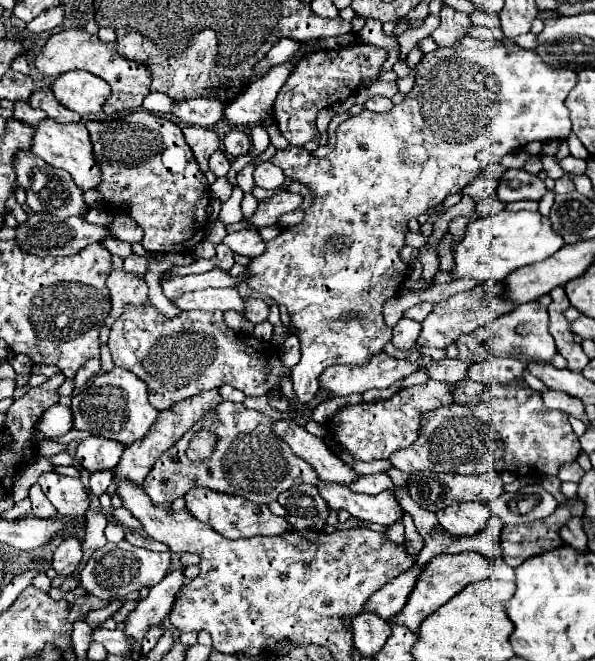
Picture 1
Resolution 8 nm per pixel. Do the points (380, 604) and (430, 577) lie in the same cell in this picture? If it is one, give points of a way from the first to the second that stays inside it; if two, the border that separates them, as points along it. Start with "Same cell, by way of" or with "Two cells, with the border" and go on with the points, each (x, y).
Two cells, with the border (392, 620), (404, 608), (405, 602), (408, 600), (416, 584), (416, 579), (421, 573), (421, 568)

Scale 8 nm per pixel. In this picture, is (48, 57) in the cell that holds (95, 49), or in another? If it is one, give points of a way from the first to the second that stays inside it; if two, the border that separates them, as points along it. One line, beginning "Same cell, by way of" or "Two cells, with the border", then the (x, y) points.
Same cell, by way of (70, 52)

